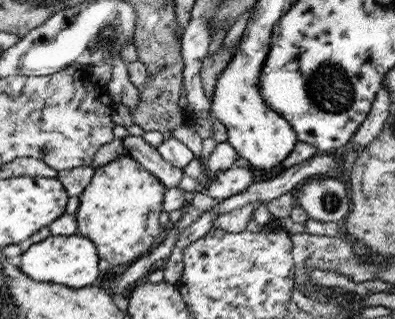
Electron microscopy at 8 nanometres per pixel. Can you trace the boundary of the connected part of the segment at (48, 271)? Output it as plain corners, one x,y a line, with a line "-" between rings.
78,234
72,236
52,236
32,243
32,245
21,254
21,262
18,265
28,277
40,281
66,285
72,288
88,286
100,276
98,262
100,255
96,245

